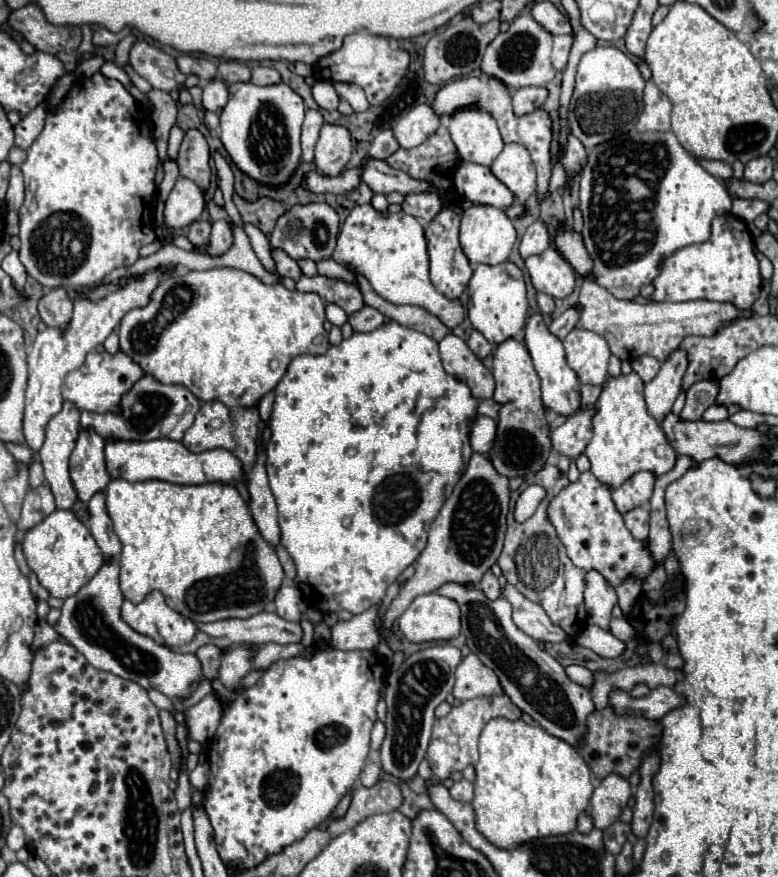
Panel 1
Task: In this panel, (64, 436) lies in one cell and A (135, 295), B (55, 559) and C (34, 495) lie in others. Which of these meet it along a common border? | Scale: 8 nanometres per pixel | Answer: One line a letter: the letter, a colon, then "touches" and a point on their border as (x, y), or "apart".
A: touches (46, 425)
B: touches (64, 509)
C: touches (52, 493)

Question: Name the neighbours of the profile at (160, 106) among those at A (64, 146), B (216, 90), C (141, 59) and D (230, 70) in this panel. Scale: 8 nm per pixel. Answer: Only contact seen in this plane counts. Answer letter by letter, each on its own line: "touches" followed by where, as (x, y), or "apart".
A: touches (156, 148)
B: apart
C: touches (160, 89)
D: apart

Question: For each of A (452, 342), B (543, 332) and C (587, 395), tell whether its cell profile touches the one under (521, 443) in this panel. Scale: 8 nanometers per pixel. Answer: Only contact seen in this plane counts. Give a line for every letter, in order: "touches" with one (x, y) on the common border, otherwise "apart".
A: touches (494, 383)
B: touches (536, 371)
C: apart

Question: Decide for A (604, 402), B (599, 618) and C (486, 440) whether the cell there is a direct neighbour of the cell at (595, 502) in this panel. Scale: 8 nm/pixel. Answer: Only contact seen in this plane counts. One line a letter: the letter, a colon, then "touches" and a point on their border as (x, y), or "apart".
A: touches (600, 480)
B: touches (602, 577)
C: apart

